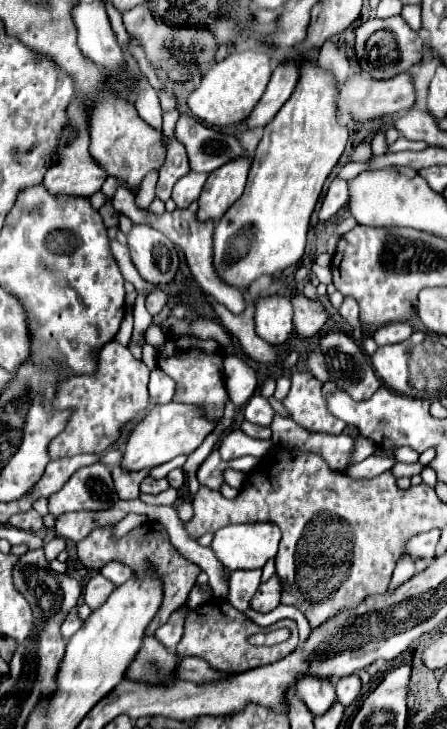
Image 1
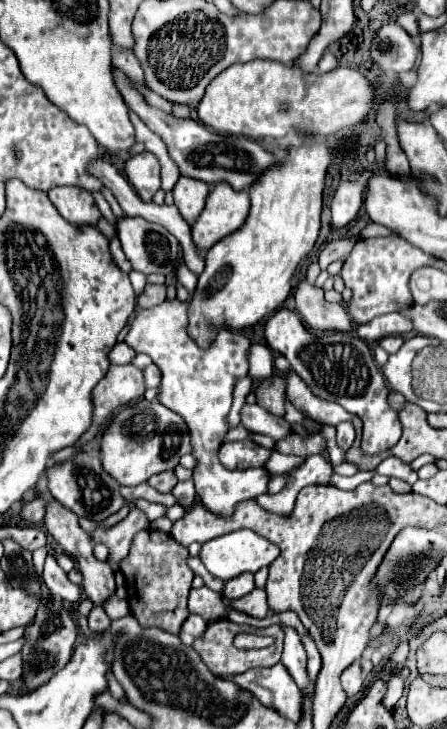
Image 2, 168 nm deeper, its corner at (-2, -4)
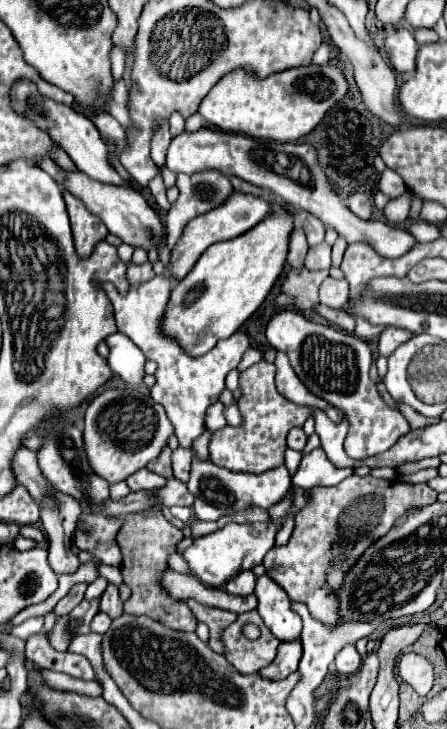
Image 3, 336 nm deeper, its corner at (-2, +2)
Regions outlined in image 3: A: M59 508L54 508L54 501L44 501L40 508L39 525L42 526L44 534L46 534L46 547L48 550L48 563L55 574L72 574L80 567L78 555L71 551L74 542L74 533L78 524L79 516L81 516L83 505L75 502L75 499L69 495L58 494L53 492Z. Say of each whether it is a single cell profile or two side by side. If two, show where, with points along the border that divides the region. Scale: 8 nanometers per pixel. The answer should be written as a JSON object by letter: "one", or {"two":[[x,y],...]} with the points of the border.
{"A":"one"}

